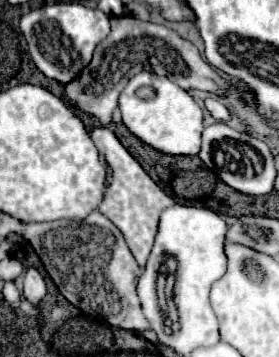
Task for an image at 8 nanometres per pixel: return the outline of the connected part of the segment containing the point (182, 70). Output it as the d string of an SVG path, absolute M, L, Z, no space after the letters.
M134 16L112 18L110 24L112 24L112 32L96 46L94 58L88 64L88 68L84 68L74 82L64 86L66 88L64 94L70 98L70 104L94 114L102 122L102 126L112 122L112 114L118 106L118 98L126 82L142 70L168 76L184 90L196 88L196 90L222 94L222 90L228 86L228 82L222 80L216 74L216 70L202 60L198 48L188 40L182 40L174 30L162 24L138 20Z

